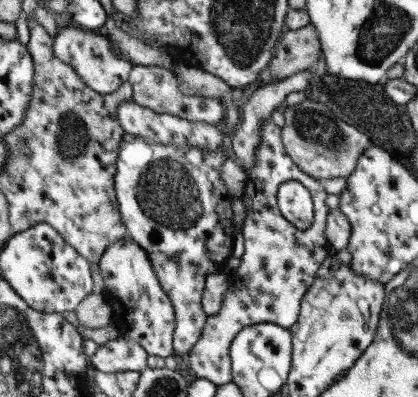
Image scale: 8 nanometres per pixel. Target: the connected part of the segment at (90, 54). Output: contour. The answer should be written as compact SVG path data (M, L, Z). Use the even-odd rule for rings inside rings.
M63 16L58 18L51 50L55 58L58 58L66 67L71 68L85 86L99 94L116 91L123 82L127 81L130 68L133 66L113 51L107 38L69 23L69 20Z

